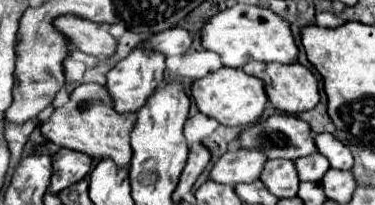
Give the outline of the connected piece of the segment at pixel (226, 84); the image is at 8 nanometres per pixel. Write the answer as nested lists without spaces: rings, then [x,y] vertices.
[[[219,68],[191,84],[191,96],[201,114],[215,118],[223,126],[249,126],[255,124],[265,108],[267,96],[261,80],[245,74],[241,68]]]

